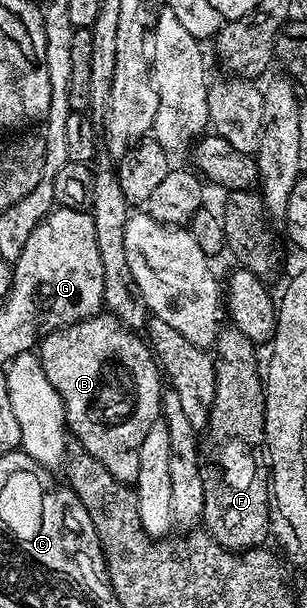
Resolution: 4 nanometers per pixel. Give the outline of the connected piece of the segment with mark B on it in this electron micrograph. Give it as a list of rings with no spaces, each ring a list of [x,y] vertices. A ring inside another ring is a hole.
[[[99,314],[89,316],[86,320],[76,322],[67,328],[56,330],[52,334],[48,334],[40,341],[40,347],[37,349],[37,354],[42,360],[44,366],[44,374],[48,374],[48,382],[52,382],[52,386],[60,394],[62,405],[66,411],[66,423],[69,431],[74,436],[80,447],[88,454],[92,454],[92,458],[96,458],[96,462],[100,462],[100,466],[104,466],[104,470],[108,470],[108,474],[112,478],[116,478],[121,484],[133,485],[136,474],[140,474],[140,446],[144,442],[144,437],[147,436],[148,430],[152,430],[152,426],[159,423],[160,413],[162,411],[162,398],[164,395],[163,379],[160,377],[160,365],[153,352],[150,351],[150,345],[145,339],[142,340],[137,331],[125,328],[120,321],[109,314]]]

